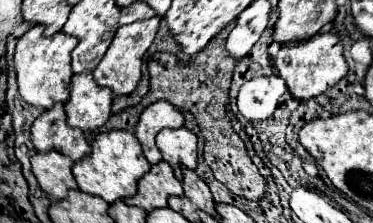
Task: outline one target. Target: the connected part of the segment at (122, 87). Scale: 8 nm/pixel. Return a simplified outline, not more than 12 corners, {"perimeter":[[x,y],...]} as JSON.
{"perimeter":[[160,18],[120,26],[94,70],[114,94],[130,94]]}

